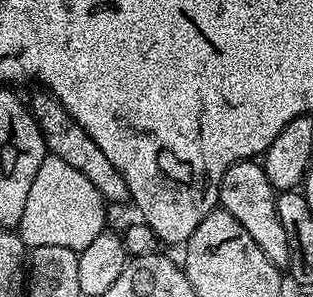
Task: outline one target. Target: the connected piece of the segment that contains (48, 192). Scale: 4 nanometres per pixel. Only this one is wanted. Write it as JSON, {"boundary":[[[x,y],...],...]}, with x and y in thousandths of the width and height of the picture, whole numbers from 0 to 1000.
{"boundary":[[[147,519],[137,556],[125,556],[125,582],[112,582],[99,609],[99,636],[86,650],[86,690],[73,690],[61,788],[93,838],[201,825],[201,838],[252,852],[278,838],[278,825],[291,825],[291,811],[304,811],[304,798],[316,798],[323,778],[339,774],[335,707],[342,707],[335,667],[316,650],[316,636],[304,636],[304,623],[291,623],[291,609],[278,609],[278,596],[265,596],[265,582],[252,582],[252,569],[227,569],[214,542],[188,542],[188,529]]]}

